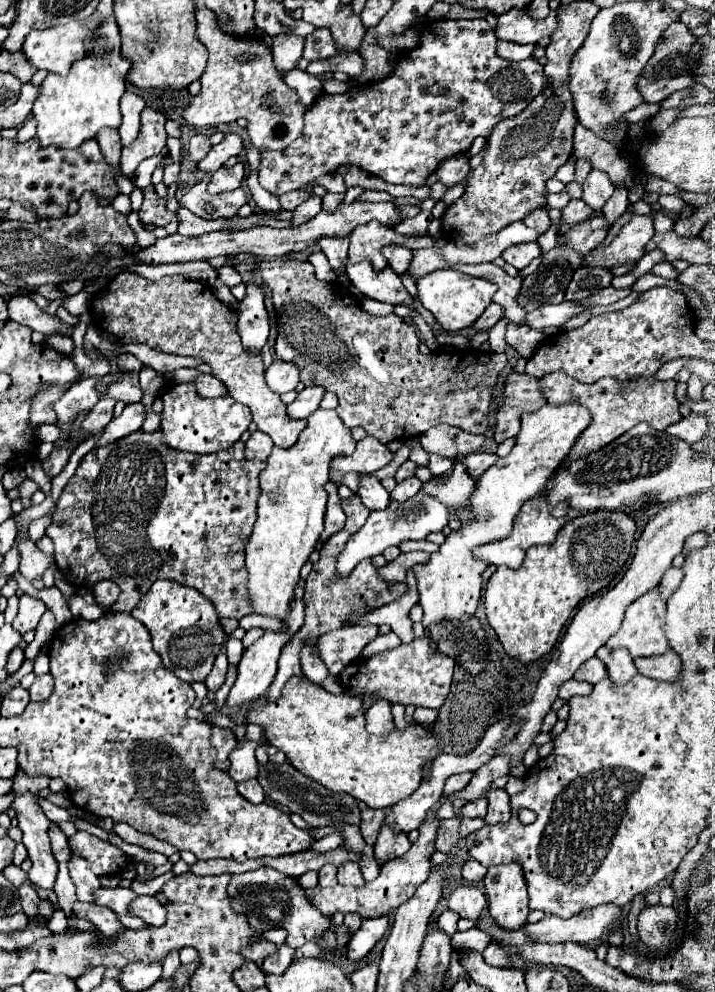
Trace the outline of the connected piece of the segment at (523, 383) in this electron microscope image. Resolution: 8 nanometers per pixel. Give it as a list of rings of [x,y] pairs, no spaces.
[[[511,371],[505,379],[503,399],[497,409],[493,441],[499,445],[509,437],[519,433],[519,421],[523,413],[537,411],[545,405],[545,397],[539,391],[539,379],[529,377],[527,373]]]

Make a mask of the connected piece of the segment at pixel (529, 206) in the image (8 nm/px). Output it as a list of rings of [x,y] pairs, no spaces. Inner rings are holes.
[[[577,1],[557,9],[557,31],[546,48],[544,73],[553,81],[553,91],[547,85],[541,95],[517,117],[501,121],[487,143],[483,163],[469,171],[465,193],[447,207],[441,219],[441,237],[459,245],[473,245],[485,235],[497,233],[503,227],[521,221],[527,213],[547,205],[547,179],[573,153],[573,127],[577,123],[573,95],[569,91],[569,63],[575,51],[583,45],[591,21],[599,7],[593,1]]]

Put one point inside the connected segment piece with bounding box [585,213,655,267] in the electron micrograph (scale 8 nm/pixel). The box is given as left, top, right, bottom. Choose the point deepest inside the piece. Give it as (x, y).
(629, 246)

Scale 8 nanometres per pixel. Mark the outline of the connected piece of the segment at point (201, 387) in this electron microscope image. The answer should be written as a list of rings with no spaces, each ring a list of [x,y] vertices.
[[[199,375],[193,379],[195,383],[195,389],[197,389],[197,395],[199,397],[223,397],[225,395],[225,387],[219,379],[215,379],[213,375]]]

